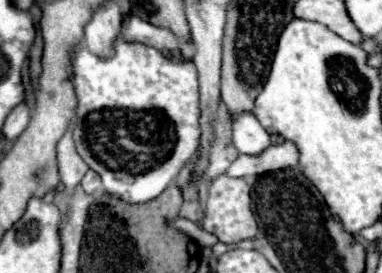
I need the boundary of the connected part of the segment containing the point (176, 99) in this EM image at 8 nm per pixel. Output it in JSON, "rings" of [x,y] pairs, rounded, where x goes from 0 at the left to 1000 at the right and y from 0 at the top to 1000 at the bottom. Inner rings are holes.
{"rings":[[[306,136],[298,198],[277,212],[241,198],[215,161],[188,194],[188,308],[199,337],[199,418],[188,432],[188,505],[199,557],[246,623],[272,674],[272,696],[335,747],[372,747],[414,725],[466,645],[466,630],[492,601],[503,564],[513,557],[513,505],[524,498],[518,432],[518,293],[513,242],[503,227],[461,234],[440,220],[414,183],[361,161],[330,154]],[[262,403],[330,403],[340,418],[241,418]]]}

